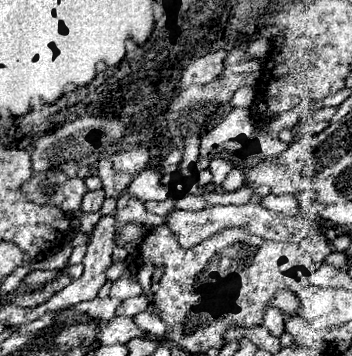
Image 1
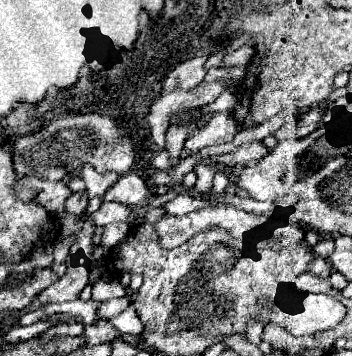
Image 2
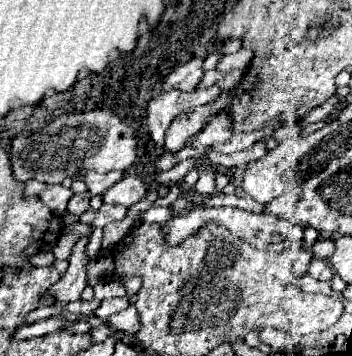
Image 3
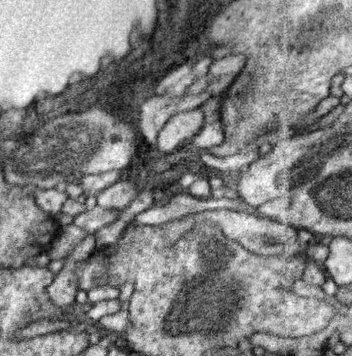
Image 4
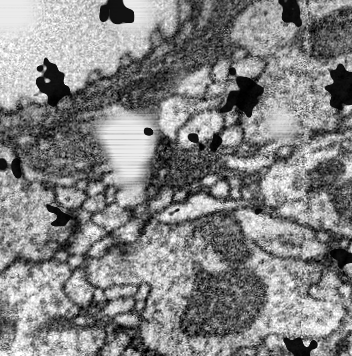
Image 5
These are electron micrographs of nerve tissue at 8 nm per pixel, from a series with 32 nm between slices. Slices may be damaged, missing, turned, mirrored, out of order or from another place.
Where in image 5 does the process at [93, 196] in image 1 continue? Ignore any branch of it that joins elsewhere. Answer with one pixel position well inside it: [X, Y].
[96, 203]

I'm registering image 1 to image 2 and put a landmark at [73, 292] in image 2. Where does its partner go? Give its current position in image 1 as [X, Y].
[92, 291]

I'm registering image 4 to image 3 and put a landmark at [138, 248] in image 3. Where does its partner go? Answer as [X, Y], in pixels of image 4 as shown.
[131, 250]

